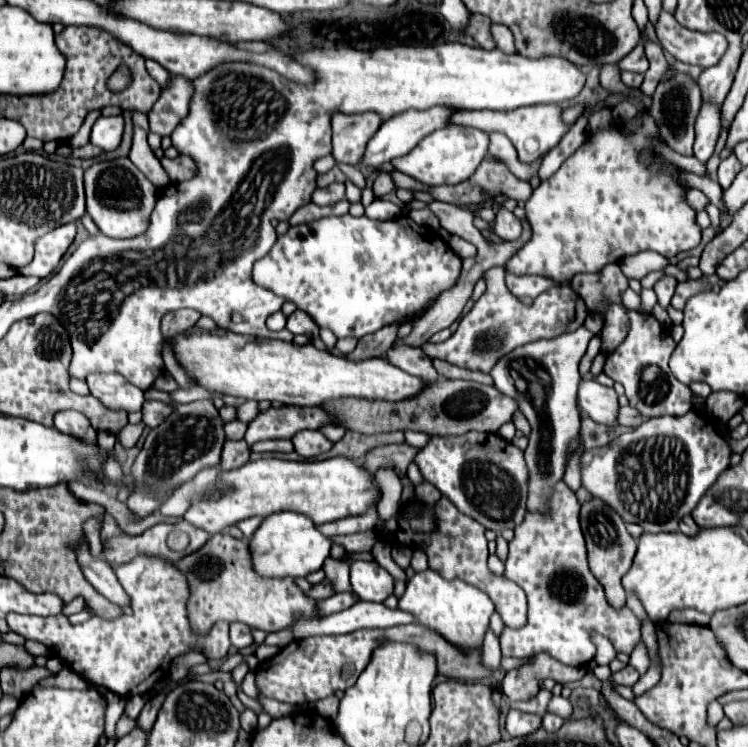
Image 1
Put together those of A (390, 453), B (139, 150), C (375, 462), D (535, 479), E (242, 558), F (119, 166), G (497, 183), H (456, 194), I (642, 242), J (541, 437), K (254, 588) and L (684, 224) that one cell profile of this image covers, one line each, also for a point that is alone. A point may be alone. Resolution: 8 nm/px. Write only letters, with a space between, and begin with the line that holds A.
A C
B
D J
E K
F
G H
I L

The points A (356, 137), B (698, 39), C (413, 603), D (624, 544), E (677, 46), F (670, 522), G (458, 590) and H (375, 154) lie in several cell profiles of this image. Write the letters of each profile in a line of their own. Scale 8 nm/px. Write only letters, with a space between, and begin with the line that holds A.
A
B E
C G
D
F
H

